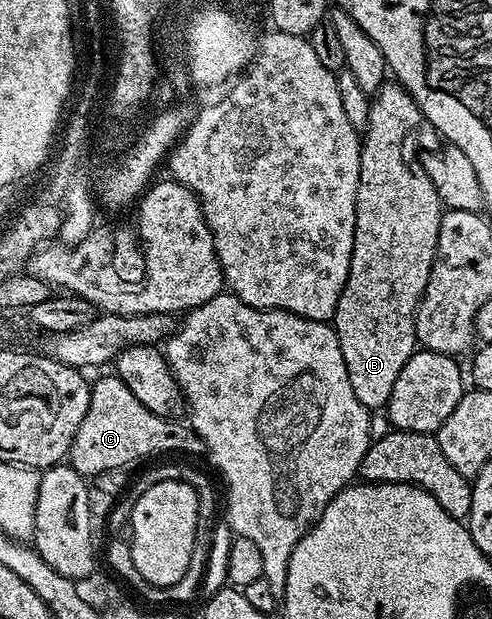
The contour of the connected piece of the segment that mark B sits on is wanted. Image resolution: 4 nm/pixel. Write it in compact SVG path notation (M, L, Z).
M387 81L377 94L372 96L369 104L369 121L365 126L363 138L361 139L361 164L359 165L359 189L355 193L355 245L351 249L351 269L347 273L347 281L343 285L343 293L339 293L339 305L335 305L335 313L331 320L331 326L337 330L339 337L339 349L343 349L343 361L347 365L347 377L351 377L351 389L355 389L355 397L364 407L376 409L384 408L391 397L391 389L398 379L403 365L413 356L414 351L418 350L419 344L415 333L415 321L417 320L417 306L421 304L421 297L427 289L427 281L431 277L433 262L437 260L437 246L439 245L439 225L443 208L439 193L435 193L435 185L431 185L431 177L423 169L419 153L434 150L435 141L438 142L439 136L433 127L425 119L425 114L415 105L411 93L396 81Z

